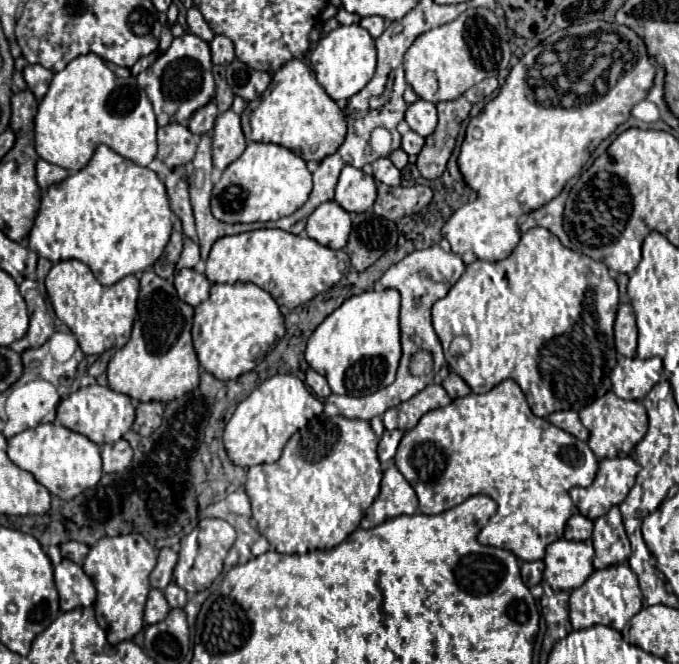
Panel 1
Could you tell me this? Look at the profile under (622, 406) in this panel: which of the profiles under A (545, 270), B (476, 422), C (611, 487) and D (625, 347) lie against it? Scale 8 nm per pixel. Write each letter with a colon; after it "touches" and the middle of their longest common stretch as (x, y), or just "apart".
A: touches (594, 400)
B: touches (592, 451)
C: touches (615, 456)
D: apart

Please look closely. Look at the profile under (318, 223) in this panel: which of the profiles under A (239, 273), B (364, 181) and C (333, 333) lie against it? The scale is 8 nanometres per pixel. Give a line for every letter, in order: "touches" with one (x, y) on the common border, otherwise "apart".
A: touches (322, 244)
B: touches (341, 207)
C: apart

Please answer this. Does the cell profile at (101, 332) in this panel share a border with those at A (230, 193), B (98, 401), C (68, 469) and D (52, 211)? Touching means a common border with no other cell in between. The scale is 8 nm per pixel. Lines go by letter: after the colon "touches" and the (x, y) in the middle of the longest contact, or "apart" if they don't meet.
A: apart
B: apart
C: apart
D: touches (93, 273)

